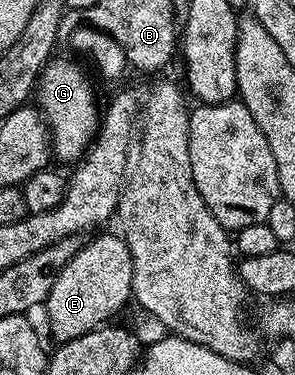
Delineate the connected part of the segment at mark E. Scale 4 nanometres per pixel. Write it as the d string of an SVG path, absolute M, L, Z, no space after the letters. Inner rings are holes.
M99 235L96 239L88 238L75 256L57 273L53 281L53 289L49 289L49 297L45 304L47 319L51 322L51 335L56 344L67 343L71 339L81 337L90 331L104 326L123 306L132 302L131 286L133 285L133 257L129 253L129 245L122 235Z

